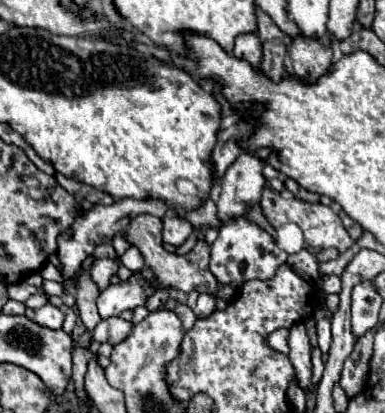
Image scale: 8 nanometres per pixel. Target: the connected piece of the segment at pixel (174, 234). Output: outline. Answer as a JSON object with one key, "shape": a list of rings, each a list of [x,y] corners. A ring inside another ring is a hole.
{"shape":[[[164,217],[164,243],[180,247],[192,235],[192,225],[182,217]]]}

